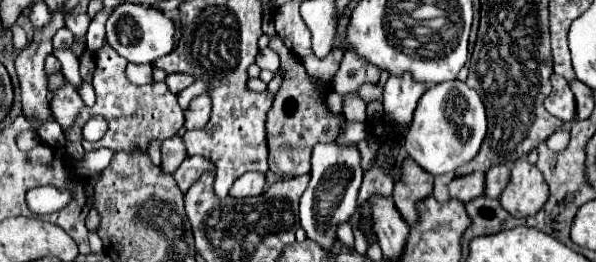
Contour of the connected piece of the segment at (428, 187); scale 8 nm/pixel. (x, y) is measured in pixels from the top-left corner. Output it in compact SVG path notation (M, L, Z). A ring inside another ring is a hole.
M405 159L401 171L405 177L401 181L395 181L393 189L393 203L405 223L409 227L415 227L419 223L419 213L417 213L417 203L433 195L433 175L425 173L417 163Z

